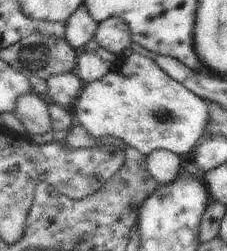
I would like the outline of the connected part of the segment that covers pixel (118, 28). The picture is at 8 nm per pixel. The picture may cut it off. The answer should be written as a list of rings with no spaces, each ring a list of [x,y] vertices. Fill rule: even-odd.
[[[110,17],[98,24],[93,39],[115,55],[122,55],[132,41],[129,24],[120,17]]]

